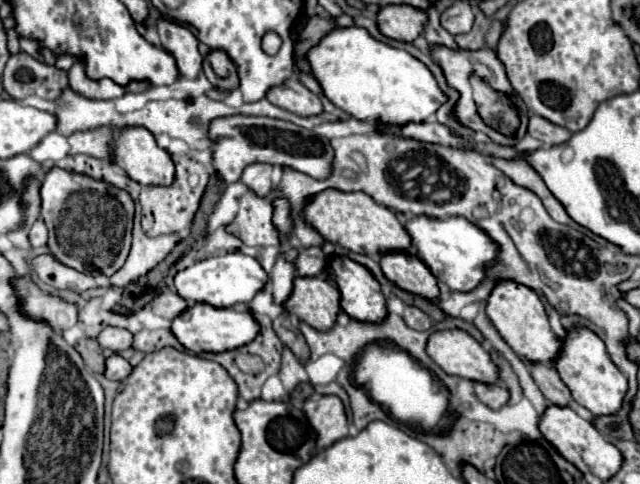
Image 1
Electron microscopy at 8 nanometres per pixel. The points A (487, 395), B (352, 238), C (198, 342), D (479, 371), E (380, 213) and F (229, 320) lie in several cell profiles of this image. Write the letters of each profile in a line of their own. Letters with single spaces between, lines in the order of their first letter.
A
B E
C F
D

